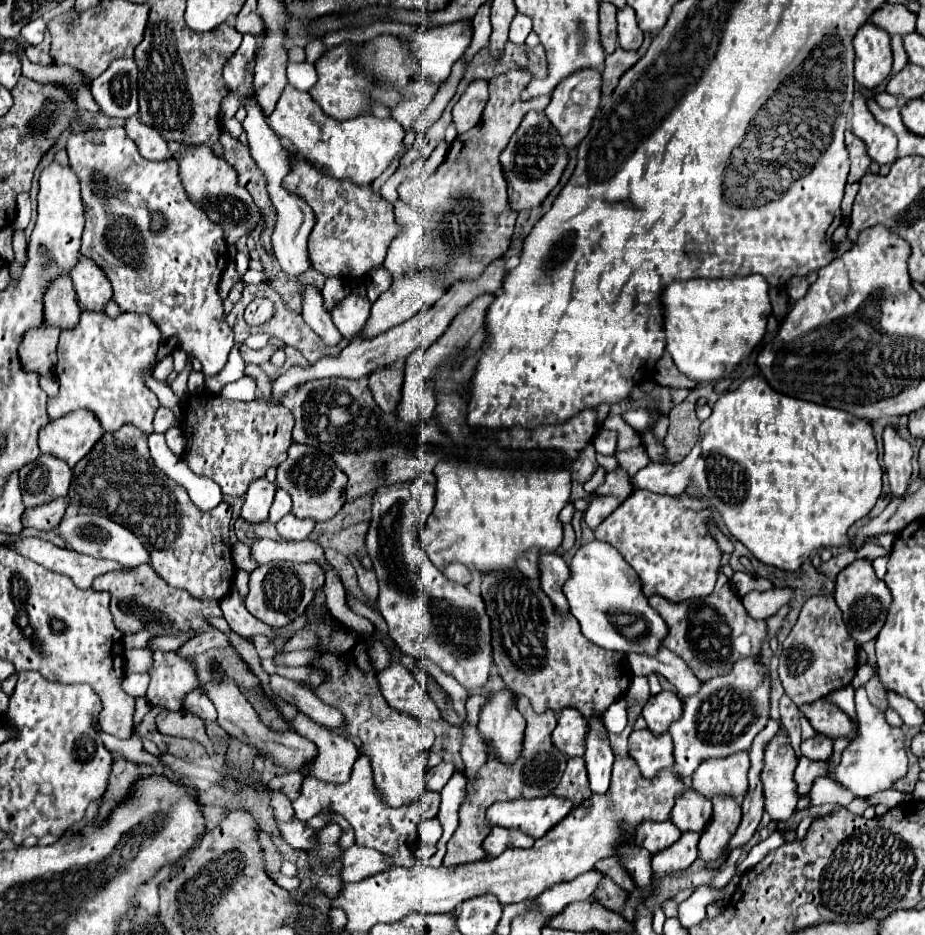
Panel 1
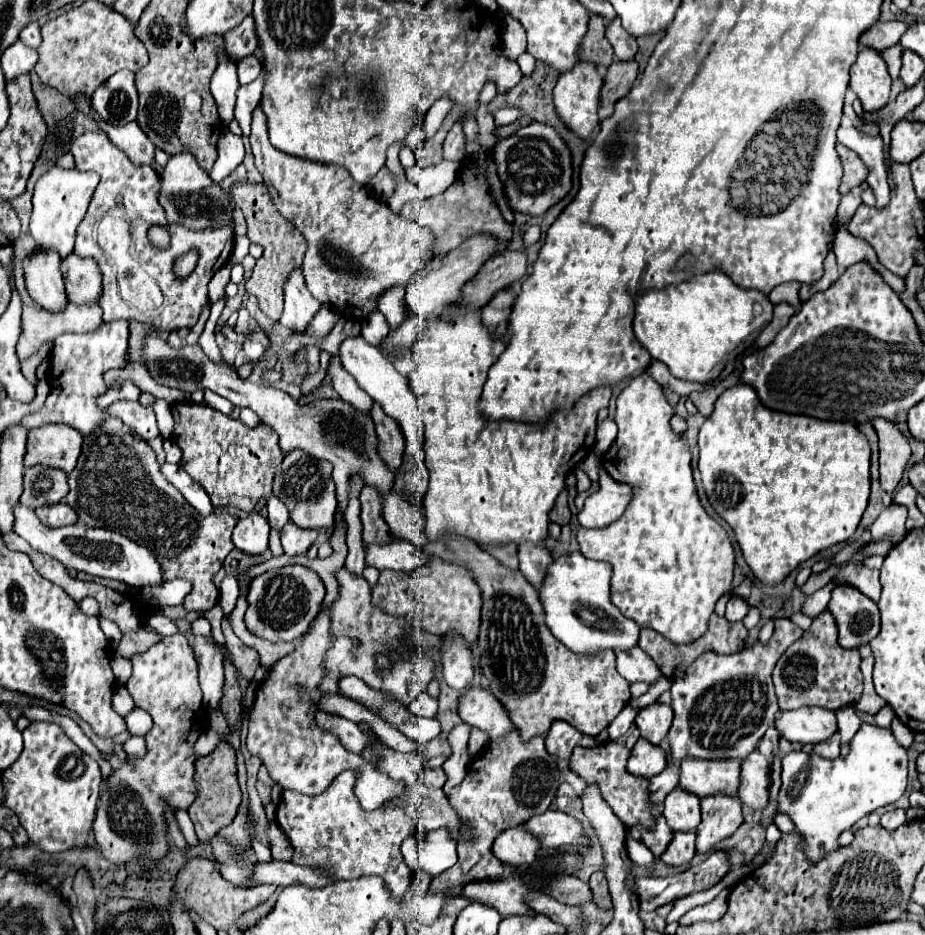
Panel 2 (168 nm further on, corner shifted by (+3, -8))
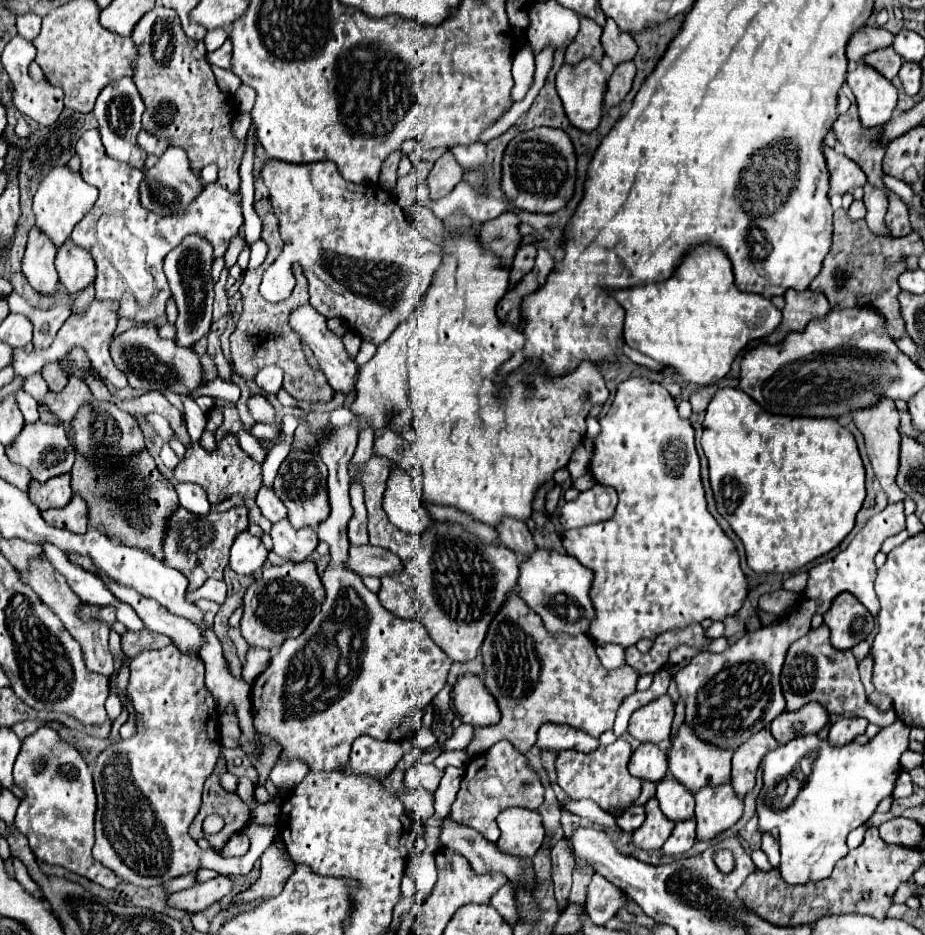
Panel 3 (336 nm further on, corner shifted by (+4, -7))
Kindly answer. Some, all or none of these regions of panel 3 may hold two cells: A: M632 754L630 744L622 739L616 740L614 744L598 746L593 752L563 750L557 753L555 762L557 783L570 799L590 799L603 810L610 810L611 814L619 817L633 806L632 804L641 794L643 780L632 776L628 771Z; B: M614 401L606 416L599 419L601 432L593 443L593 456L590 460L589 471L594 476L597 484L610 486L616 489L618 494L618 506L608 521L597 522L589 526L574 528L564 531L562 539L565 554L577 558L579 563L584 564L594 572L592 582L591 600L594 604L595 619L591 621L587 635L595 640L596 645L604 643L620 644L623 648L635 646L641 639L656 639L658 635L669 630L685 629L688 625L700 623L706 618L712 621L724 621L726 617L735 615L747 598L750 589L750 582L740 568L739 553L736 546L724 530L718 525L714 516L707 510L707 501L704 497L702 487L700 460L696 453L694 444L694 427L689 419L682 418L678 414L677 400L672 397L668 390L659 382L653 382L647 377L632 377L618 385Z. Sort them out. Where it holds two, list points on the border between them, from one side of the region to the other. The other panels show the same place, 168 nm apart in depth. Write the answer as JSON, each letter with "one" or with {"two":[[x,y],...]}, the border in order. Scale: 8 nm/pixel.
{"A":"one","B":"one"}

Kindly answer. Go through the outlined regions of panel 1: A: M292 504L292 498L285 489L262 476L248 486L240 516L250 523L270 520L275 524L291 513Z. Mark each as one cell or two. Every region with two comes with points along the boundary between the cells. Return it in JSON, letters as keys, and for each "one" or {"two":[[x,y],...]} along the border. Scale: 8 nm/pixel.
{"A":{"two":[[278,487],[274,492],[268,509],[268,519]]}}

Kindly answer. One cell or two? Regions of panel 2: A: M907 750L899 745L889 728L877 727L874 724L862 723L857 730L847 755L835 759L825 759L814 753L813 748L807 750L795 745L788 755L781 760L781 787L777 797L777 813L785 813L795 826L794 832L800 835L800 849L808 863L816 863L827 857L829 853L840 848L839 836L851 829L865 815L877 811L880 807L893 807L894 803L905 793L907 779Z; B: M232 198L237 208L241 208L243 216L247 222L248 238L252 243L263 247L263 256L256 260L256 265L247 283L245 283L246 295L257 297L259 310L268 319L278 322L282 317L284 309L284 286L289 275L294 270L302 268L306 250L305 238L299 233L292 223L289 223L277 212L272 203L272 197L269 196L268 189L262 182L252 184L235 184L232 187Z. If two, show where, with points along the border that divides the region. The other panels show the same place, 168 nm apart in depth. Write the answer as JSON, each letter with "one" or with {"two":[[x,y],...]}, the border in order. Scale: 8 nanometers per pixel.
{"A":"one","B":"one"}

